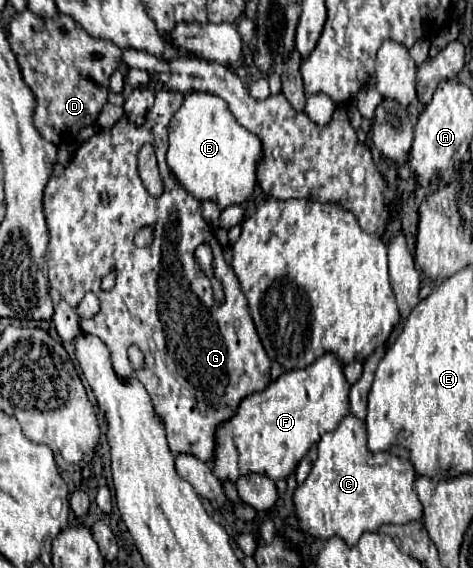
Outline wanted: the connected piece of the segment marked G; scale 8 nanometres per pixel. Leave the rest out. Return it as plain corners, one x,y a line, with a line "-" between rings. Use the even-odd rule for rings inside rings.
163,89
157,93
155,105
145,113
145,123
135,125
123,115
109,131
101,131
85,141
67,163
63,175
51,177
45,187
45,217
49,227
49,283
53,289
61,293
61,297
77,307
83,299
85,291
93,291
101,303
101,309
91,319
81,319
81,331
99,337
111,351
111,365
119,379
137,377
147,393
151,395
151,403
161,423
167,429
167,443
171,453
177,457
181,453
191,453
201,461
213,459
213,427
221,423
221,419
229,419
233,415
233,407
241,403
245,395
253,391
263,391
269,381
271,359
267,357
261,339
255,331
255,323
249,315
247,299
239,287
239,281
233,269
223,259
223,249
217,243
213,229
201,217
201,201
197,201
191,193
187,193
181,183
175,179
173,171
167,167
167,129
175,111
183,103
183,93
-
151,143
157,155
159,173
163,179
163,193
153,197
141,183
137,171
137,153
139,147
-
107,193
109,205
101,203
101,197
-
141,227
153,227
155,237
149,247
135,247
133,237
-
199,243
209,243
213,249
213,271
215,277
221,279
225,287
225,303
215,307
213,289
207,275
195,261
195,249
-
109,269
117,269
117,283
111,291
101,291
101,279
109,273
-
137,343
145,353
145,369
133,371
127,359
129,345

